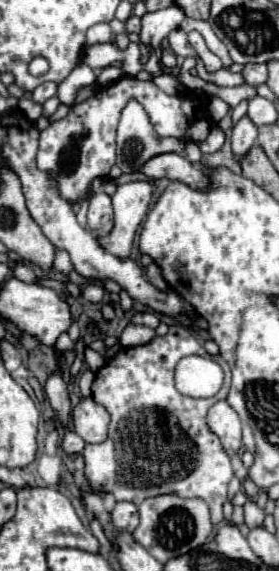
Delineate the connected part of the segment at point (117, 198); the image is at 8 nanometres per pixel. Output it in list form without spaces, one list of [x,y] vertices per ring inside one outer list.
[[[129,182],[117,188],[113,196],[115,226],[109,232],[109,236],[97,238],[101,248],[105,248],[109,254],[121,260],[129,258],[135,232],[151,200],[151,192],[153,192],[153,186],[147,182]]]

